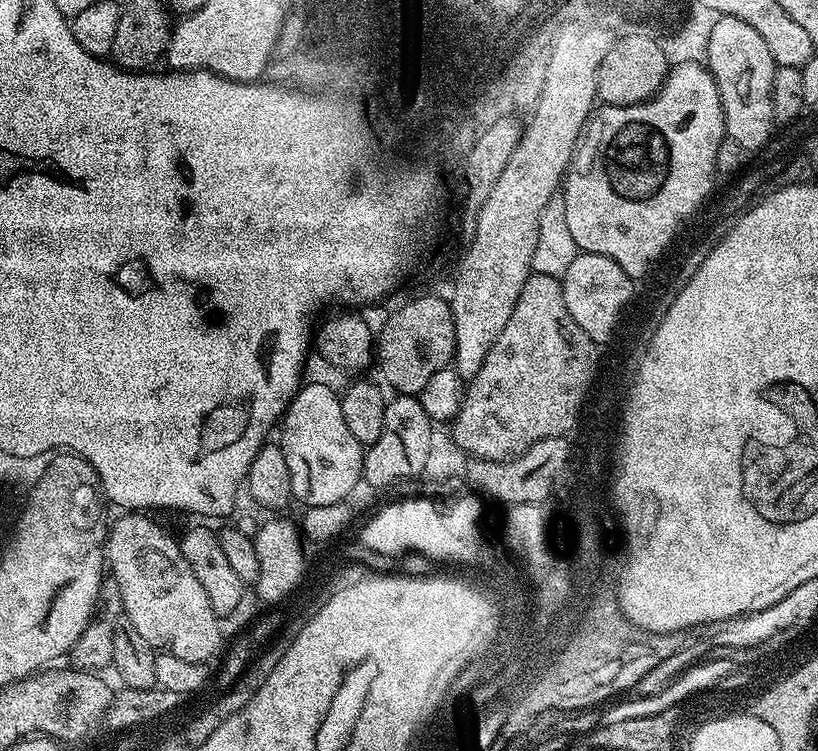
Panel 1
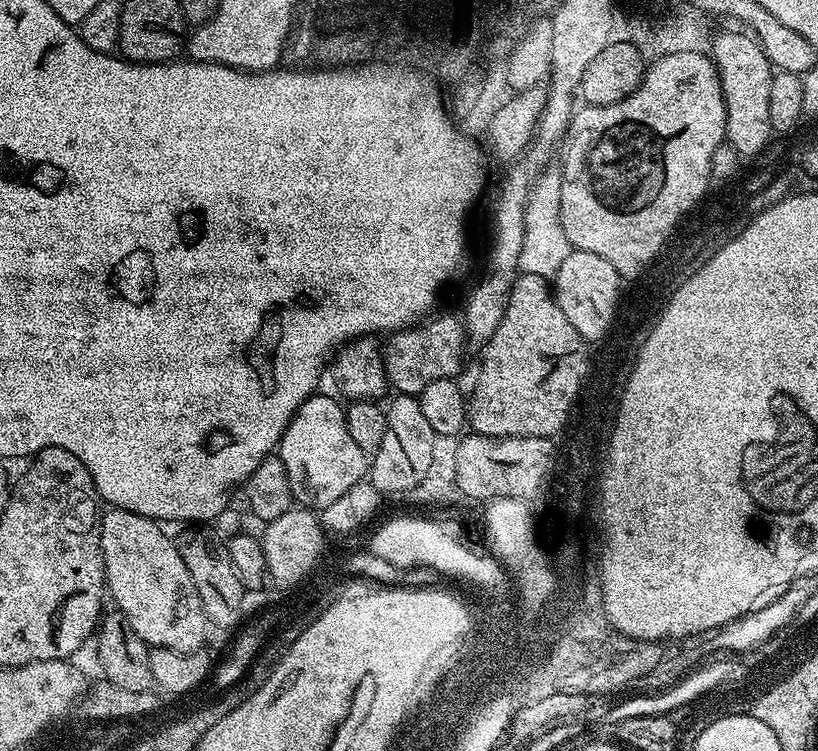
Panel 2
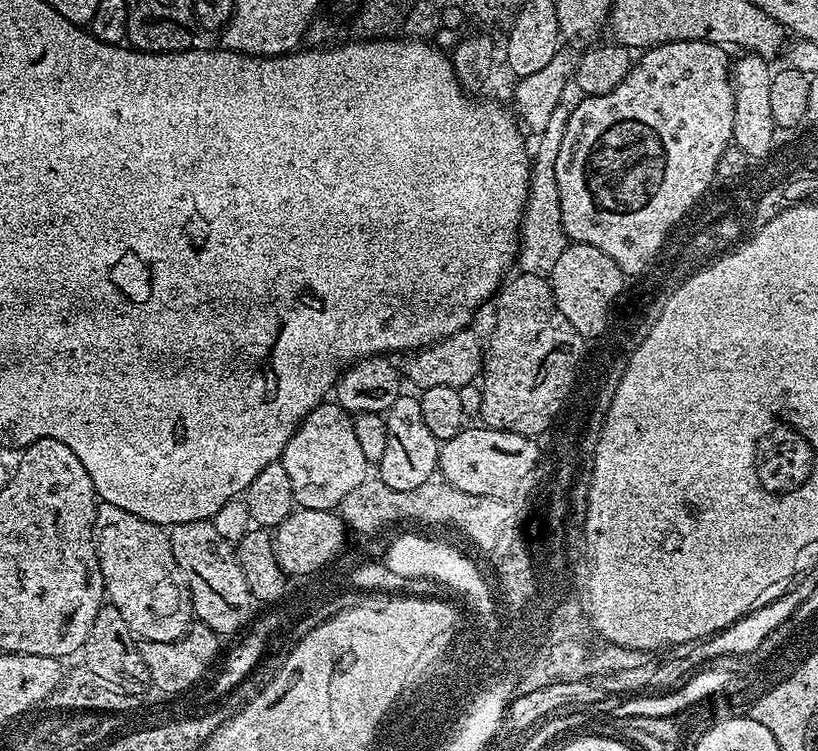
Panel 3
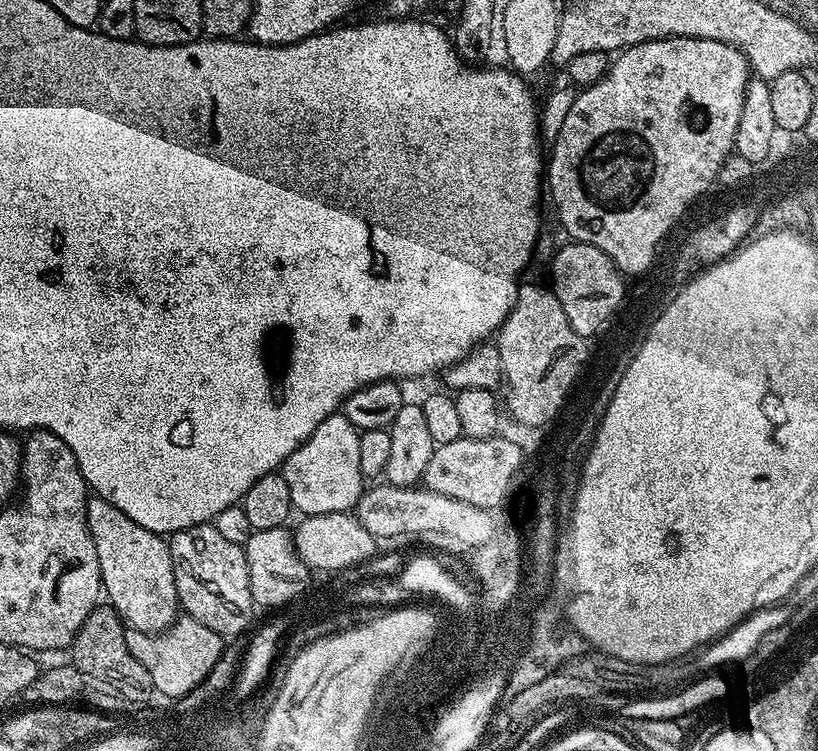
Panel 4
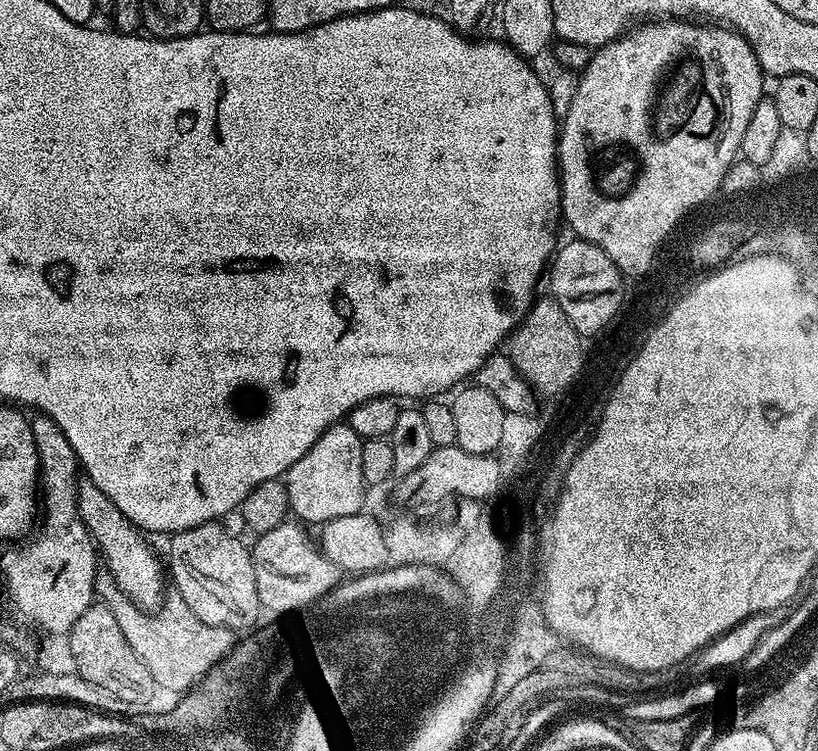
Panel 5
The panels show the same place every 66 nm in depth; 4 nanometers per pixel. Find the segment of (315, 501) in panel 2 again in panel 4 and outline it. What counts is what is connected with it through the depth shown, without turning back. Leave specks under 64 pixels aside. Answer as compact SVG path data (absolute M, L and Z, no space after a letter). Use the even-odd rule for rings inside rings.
M341 414L327 416L318 422L318 430L306 438L286 458L282 465L282 475L286 486L290 486L292 507L304 516L351 513L366 489L366 478L358 459L358 438L360 432Z

